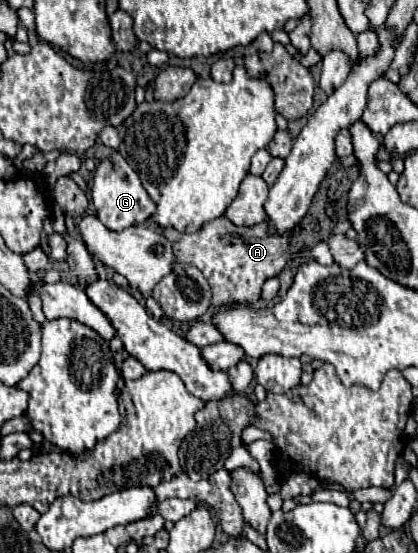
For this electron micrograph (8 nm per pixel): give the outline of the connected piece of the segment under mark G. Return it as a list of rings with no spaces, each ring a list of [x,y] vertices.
[[[116,151],[110,157],[102,159],[100,165],[94,171],[94,183],[92,183],[92,203],[96,211],[104,211],[104,225],[108,229],[126,229],[130,225],[140,225],[152,221],[156,213],[156,203],[148,195],[148,191],[142,187],[142,181],[138,173],[126,163],[126,159]]]

